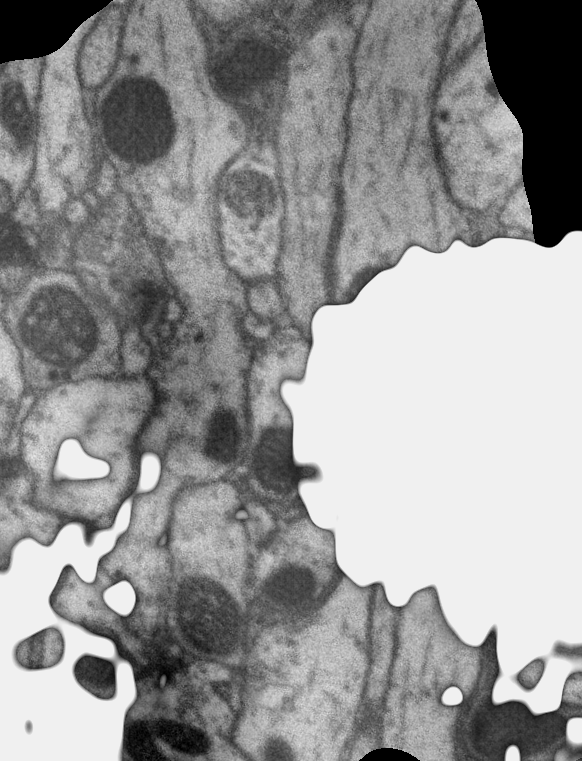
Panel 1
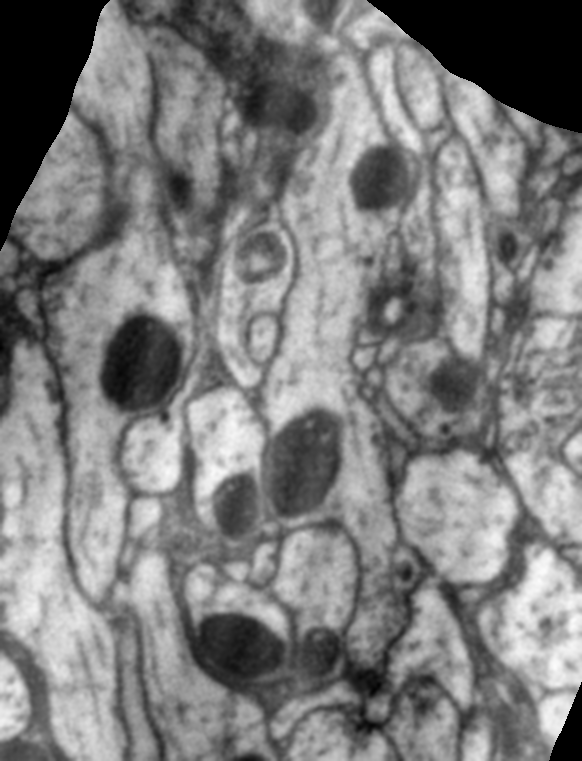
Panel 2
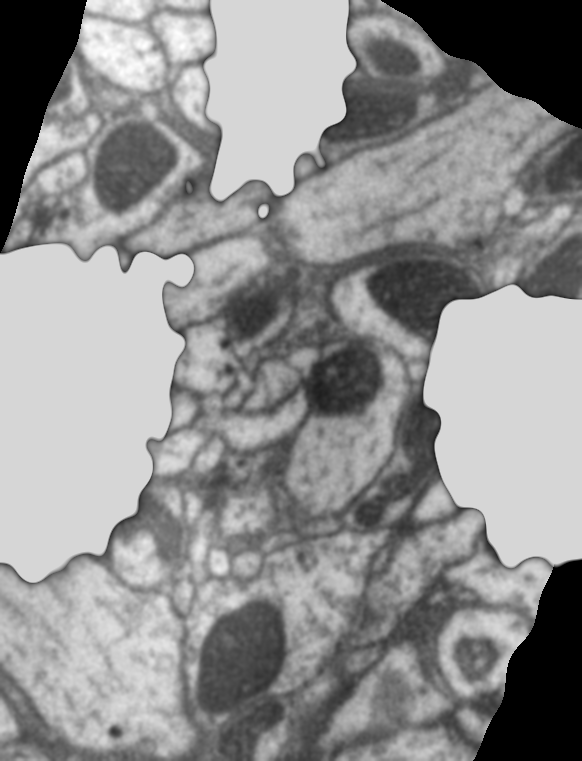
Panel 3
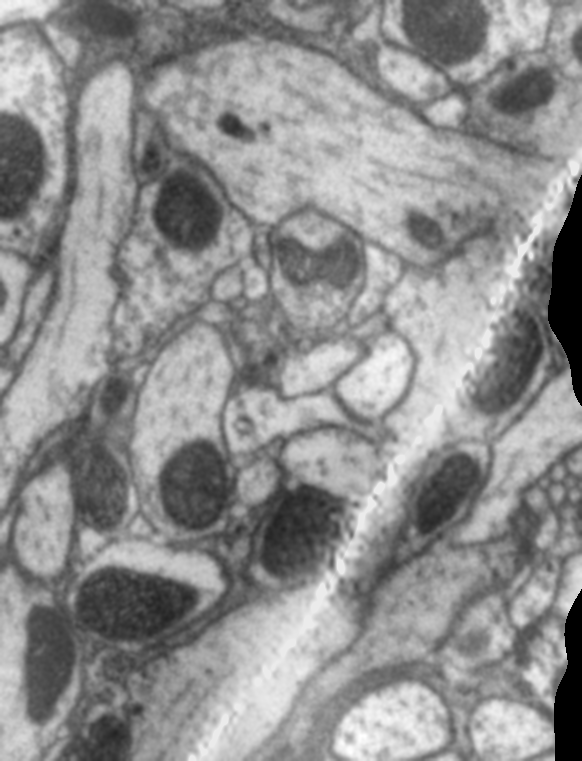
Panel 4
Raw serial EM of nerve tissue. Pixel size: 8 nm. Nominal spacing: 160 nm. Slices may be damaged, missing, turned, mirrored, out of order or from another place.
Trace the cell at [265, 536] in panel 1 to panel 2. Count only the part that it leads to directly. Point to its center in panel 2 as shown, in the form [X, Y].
[265, 558]

